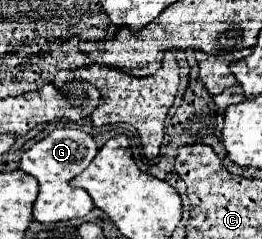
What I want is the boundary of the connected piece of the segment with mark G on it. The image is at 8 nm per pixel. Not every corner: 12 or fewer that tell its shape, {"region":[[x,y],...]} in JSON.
{"region":[[54,129],[22,153],[40,183],[34,219],[82,219],[94,207],[68,185],[98,147],[78,129]]}

